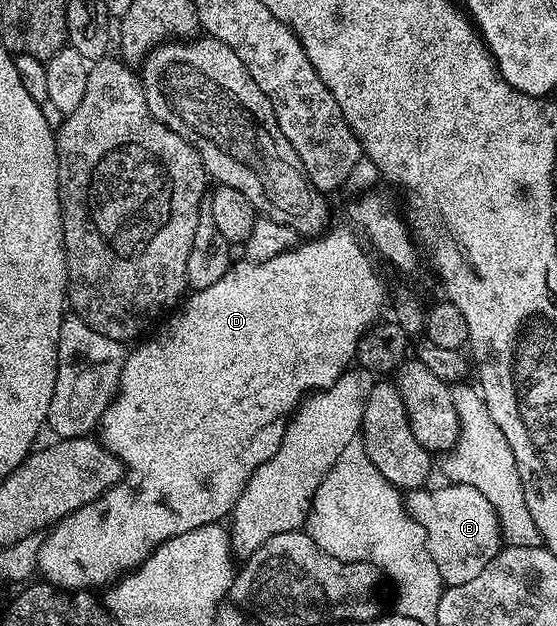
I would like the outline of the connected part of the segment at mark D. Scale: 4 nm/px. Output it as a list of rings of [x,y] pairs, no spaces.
[[[334,227],[315,237],[308,237],[297,242],[292,250],[278,253],[278,257],[272,257],[270,261],[233,262],[228,272],[218,277],[218,281],[214,281],[214,285],[201,291],[192,291],[183,300],[179,310],[171,316],[173,319],[149,343],[144,343],[141,347],[134,348],[133,351],[131,348],[125,354],[120,390],[112,399],[112,404],[106,409],[104,416],[100,418],[98,428],[100,442],[124,464],[126,468],[124,477],[102,497],[98,497],[93,503],[82,505],[82,509],[61,519],[43,536],[41,551],[37,555],[36,563],[36,571],[43,582],[52,583],[56,587],[63,587],[69,591],[86,591],[97,589],[96,587],[107,588],[126,572],[138,567],[149,553],[160,543],[166,542],[168,538],[188,533],[200,526],[219,524],[223,515],[224,518],[231,516],[233,507],[239,495],[246,489],[246,483],[250,480],[251,474],[263,462],[270,460],[270,457],[278,451],[278,447],[282,445],[292,414],[312,392],[320,391],[323,387],[329,387],[334,381],[338,381],[338,377],[344,374],[349,364],[355,360],[358,341],[369,327],[381,318],[380,310],[384,307],[384,283],[380,280],[375,265],[368,260],[367,253],[360,248],[360,243],[350,228]]]

